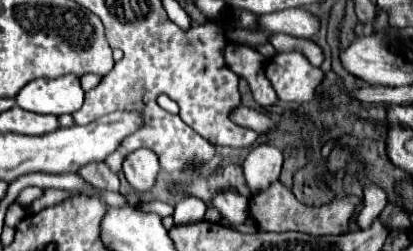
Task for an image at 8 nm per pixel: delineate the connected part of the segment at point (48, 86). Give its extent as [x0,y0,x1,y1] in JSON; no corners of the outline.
[17,75,83,113]

